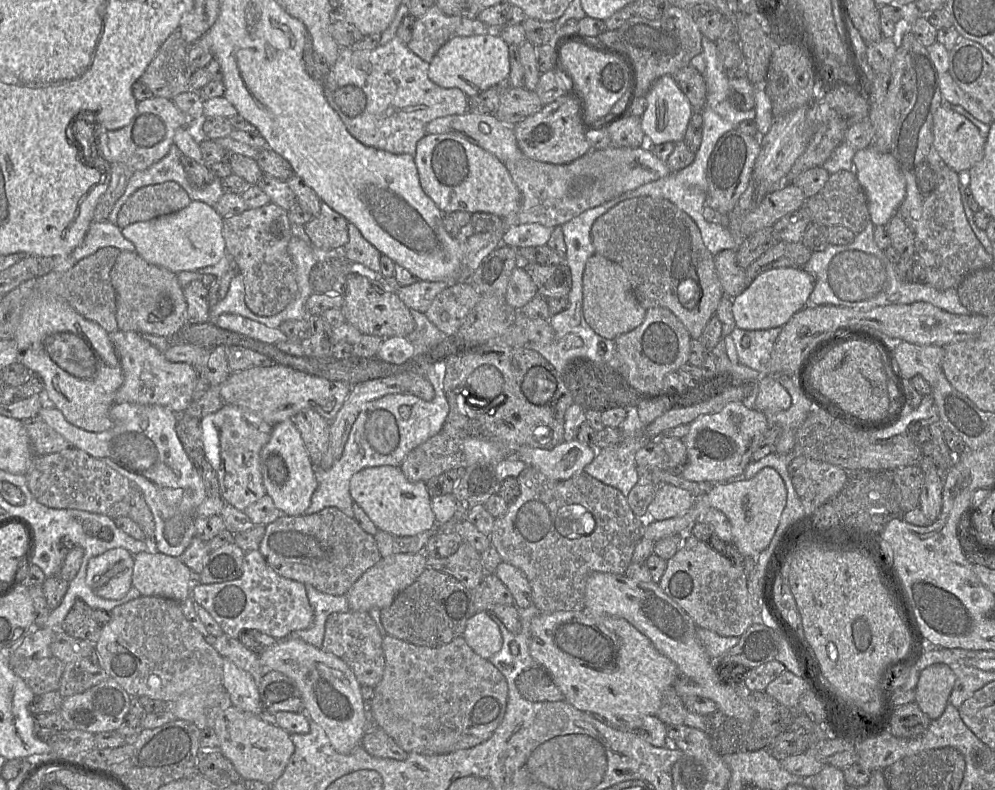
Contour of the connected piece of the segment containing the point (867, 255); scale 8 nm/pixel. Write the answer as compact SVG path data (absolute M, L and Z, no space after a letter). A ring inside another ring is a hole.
M870 221L862 232L856 234L852 243L829 244L823 251L812 252L810 259L802 267L814 278L814 288L805 307L831 304L869 310L876 306L927 302L952 314L972 314L961 304L956 288L940 291L925 283L900 280L895 266L876 245L874 229L875 225Z

